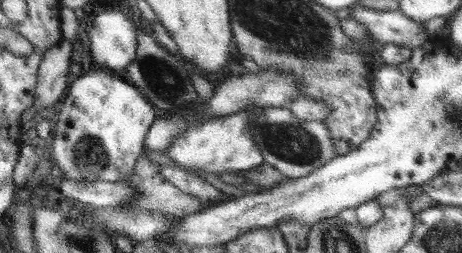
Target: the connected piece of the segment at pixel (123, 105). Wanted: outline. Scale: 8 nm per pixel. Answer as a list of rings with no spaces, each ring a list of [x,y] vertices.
[[[107,68],[105,70],[91,70],[87,73],[80,75],[77,79],[75,79],[71,83],[71,87],[67,92],[66,96],[63,96],[61,99],[62,108],[61,112],[59,112],[59,118],[57,118],[57,124],[55,123],[55,131],[53,137],[53,150],[51,150],[51,160],[53,160],[55,169],[60,169],[61,175],[60,177],[56,177],[57,179],[65,180],[65,181],[74,181],[74,182],[86,182],[86,181],[100,181],[100,182],[118,182],[127,179],[135,169],[137,162],[144,153],[145,148],[145,138],[149,131],[149,126],[155,122],[157,118],[155,110],[153,110],[153,106],[147,102],[147,98],[137,90],[137,88],[131,84],[128,79],[119,78],[115,72],[109,72]]]

